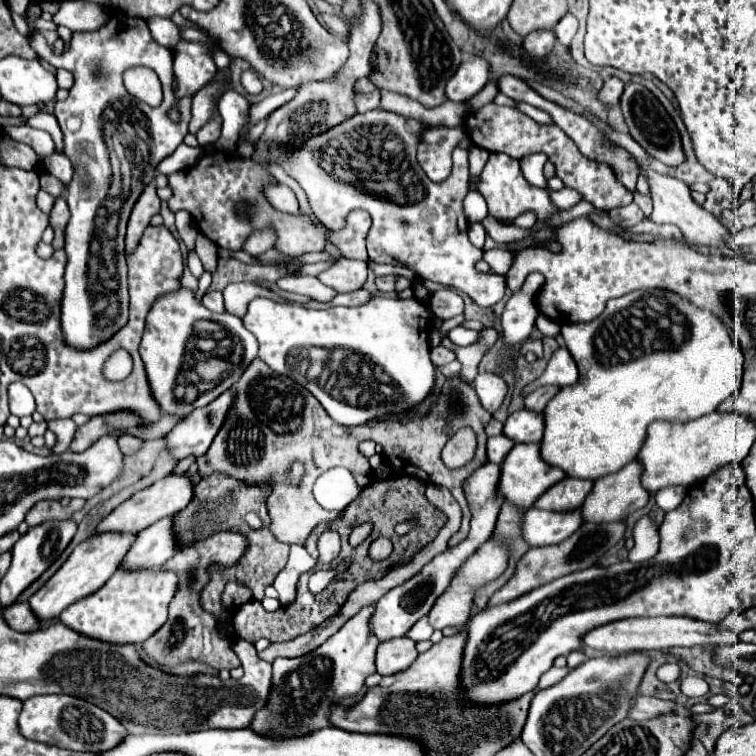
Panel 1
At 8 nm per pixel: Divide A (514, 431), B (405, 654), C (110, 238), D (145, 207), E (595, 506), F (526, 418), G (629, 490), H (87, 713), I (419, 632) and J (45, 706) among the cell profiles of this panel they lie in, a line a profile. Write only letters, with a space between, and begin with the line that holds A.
A F
B
C
D
E G
H J
I

